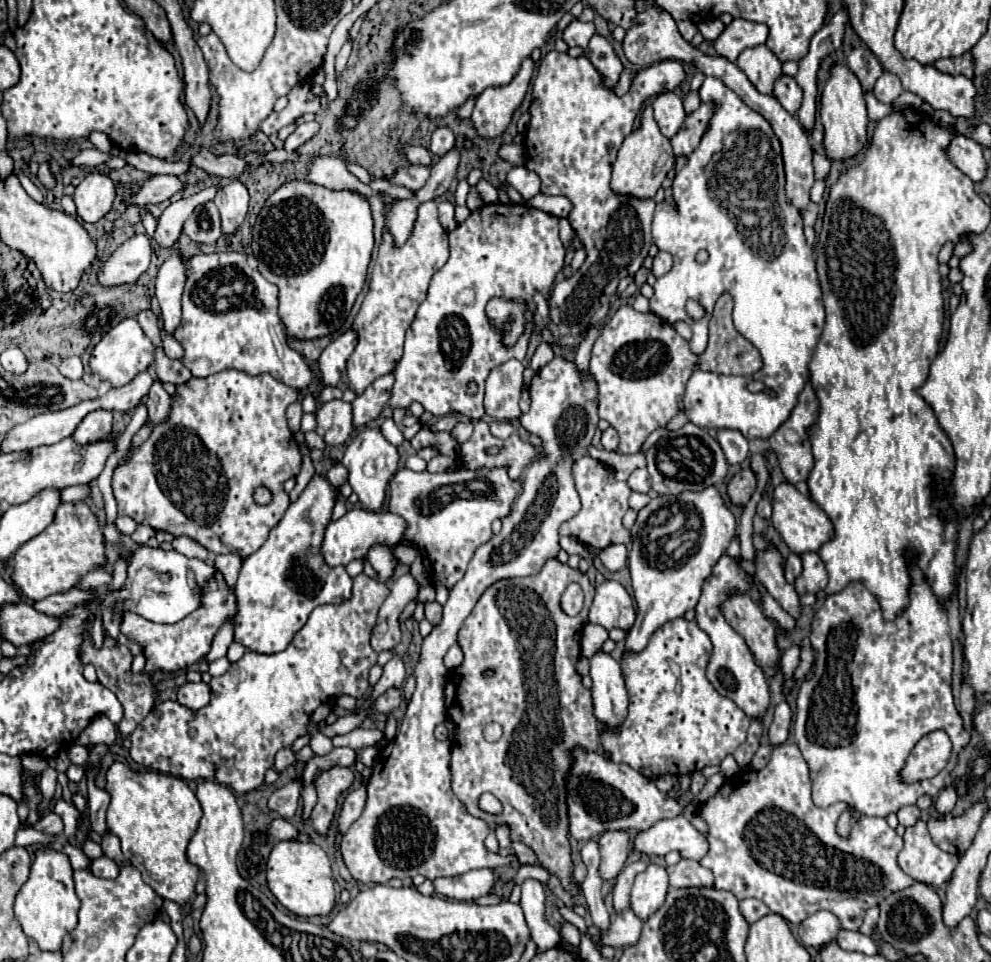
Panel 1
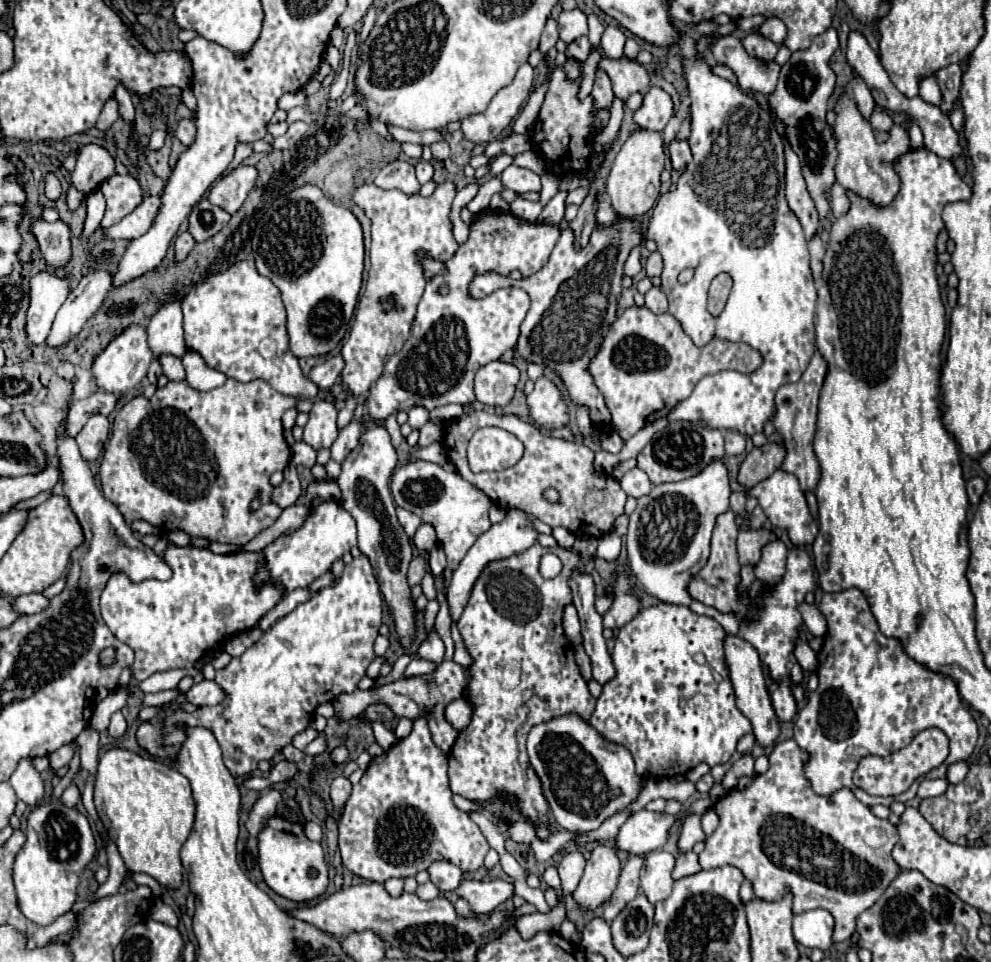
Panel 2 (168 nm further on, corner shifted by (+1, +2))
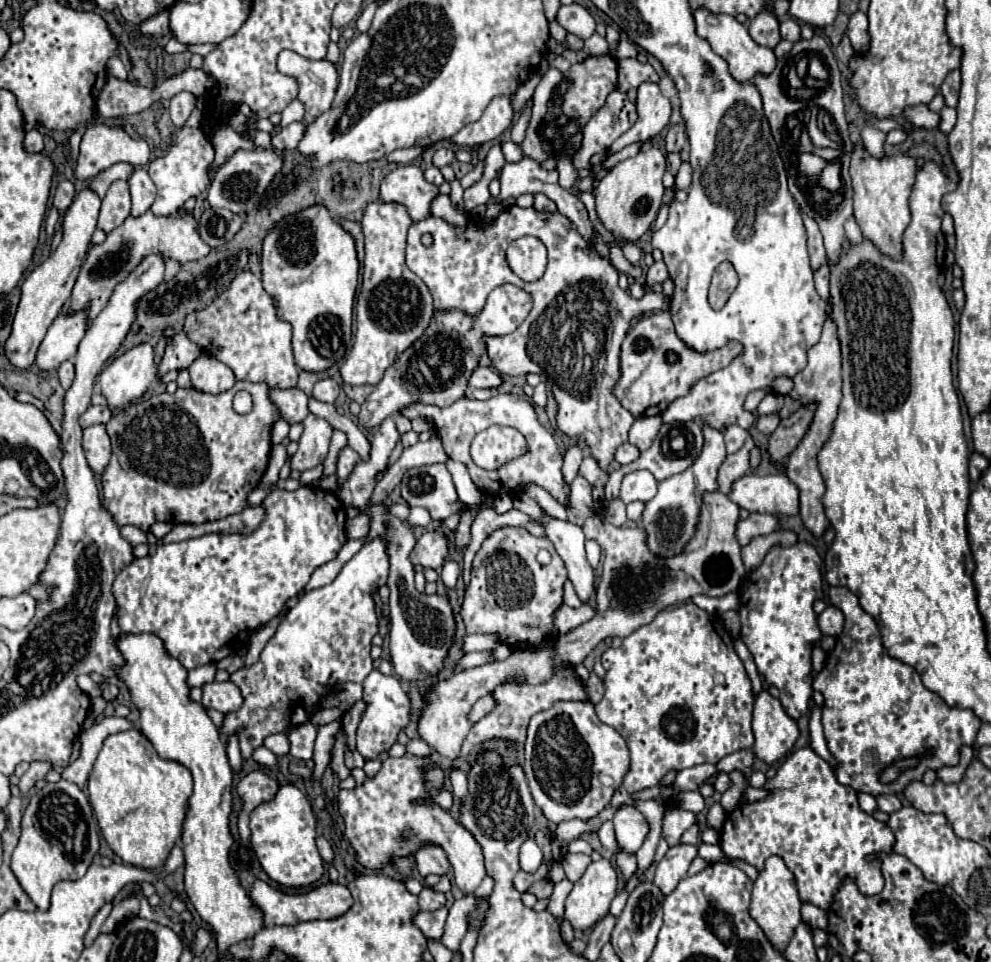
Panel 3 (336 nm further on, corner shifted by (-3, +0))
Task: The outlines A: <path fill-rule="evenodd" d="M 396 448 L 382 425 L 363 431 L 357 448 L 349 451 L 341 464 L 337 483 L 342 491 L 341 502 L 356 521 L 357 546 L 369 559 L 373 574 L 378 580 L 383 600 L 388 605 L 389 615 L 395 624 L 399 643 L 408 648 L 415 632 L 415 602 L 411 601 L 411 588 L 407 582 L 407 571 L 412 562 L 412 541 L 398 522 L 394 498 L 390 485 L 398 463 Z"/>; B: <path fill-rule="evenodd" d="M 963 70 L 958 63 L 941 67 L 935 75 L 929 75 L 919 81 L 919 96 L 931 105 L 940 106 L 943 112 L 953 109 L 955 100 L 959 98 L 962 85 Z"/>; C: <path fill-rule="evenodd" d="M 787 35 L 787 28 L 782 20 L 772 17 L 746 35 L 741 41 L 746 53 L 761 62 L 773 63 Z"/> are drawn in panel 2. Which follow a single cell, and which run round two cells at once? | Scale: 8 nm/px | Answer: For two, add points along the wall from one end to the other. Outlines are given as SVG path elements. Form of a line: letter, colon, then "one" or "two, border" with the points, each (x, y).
A: one
B: two, border (935, 75), (942, 91), (941, 105)
C: two, border (755, 30), (758, 34), (772, 40), (778, 46)

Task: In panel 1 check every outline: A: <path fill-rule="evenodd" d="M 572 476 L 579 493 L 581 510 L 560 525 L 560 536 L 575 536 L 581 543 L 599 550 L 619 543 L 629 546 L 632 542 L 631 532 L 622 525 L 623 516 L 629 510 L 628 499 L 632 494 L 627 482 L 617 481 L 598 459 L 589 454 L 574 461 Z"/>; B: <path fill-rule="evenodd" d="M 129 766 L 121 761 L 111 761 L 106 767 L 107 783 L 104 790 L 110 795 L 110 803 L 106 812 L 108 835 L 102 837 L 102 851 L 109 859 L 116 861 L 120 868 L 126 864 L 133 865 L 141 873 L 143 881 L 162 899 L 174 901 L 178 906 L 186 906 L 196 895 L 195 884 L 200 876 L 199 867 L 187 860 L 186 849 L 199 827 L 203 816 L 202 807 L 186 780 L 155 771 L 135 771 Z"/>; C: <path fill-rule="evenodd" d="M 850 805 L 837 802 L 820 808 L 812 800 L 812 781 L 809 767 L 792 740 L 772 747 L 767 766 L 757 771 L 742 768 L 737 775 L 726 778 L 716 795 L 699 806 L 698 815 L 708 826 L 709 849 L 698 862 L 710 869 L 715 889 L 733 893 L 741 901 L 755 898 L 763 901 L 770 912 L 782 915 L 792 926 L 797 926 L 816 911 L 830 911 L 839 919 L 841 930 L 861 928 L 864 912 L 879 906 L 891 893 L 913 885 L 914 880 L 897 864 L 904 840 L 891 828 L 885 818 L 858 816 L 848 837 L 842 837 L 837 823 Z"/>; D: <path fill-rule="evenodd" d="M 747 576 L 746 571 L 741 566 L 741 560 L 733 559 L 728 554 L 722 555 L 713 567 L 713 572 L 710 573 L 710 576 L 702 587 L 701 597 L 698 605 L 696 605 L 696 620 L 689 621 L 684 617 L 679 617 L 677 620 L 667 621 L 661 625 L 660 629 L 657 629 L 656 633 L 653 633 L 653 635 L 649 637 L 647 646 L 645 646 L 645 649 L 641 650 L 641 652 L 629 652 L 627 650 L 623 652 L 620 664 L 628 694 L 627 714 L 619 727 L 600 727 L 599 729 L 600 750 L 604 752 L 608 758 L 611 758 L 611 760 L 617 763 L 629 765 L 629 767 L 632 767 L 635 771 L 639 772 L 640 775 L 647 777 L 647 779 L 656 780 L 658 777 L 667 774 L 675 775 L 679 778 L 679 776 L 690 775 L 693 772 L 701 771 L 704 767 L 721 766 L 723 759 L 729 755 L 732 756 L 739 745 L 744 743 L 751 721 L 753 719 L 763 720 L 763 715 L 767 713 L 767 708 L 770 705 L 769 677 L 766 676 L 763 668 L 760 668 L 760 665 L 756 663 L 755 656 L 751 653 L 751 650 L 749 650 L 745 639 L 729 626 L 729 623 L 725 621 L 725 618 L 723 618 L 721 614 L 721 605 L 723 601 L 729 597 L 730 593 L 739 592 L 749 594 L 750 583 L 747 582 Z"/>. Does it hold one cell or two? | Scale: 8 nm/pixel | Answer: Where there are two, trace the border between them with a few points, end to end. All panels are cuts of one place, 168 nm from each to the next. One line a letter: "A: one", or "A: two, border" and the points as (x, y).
A: one
B: two, border (108, 832), (118, 839), (120, 851), (128, 863)
C: one
D: two, border (696, 620), (712, 644), (705, 676), (719, 693), (730, 698), (752, 719)

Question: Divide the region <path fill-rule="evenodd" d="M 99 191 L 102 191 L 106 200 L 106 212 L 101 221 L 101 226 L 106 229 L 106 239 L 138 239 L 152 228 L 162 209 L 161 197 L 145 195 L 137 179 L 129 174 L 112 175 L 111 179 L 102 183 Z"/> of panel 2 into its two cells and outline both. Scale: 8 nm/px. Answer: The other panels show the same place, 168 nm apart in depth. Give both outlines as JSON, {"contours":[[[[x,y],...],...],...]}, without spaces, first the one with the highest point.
{"contours":[[[[129,174],[112,175],[111,179],[102,183],[99,191],[106,200],[106,212],[101,221],[101,226],[106,230],[132,213],[146,196],[137,179]]],[[[144,196],[142,203],[140,203],[140,205],[138,205],[132,213],[126,215],[120,223],[114,225],[113,227],[109,227],[109,229],[106,230],[106,239],[138,239],[138,237],[145,235],[146,232],[152,228],[152,225],[154,225],[156,221],[156,216],[159,215],[160,209],[162,209],[160,196]]]]}

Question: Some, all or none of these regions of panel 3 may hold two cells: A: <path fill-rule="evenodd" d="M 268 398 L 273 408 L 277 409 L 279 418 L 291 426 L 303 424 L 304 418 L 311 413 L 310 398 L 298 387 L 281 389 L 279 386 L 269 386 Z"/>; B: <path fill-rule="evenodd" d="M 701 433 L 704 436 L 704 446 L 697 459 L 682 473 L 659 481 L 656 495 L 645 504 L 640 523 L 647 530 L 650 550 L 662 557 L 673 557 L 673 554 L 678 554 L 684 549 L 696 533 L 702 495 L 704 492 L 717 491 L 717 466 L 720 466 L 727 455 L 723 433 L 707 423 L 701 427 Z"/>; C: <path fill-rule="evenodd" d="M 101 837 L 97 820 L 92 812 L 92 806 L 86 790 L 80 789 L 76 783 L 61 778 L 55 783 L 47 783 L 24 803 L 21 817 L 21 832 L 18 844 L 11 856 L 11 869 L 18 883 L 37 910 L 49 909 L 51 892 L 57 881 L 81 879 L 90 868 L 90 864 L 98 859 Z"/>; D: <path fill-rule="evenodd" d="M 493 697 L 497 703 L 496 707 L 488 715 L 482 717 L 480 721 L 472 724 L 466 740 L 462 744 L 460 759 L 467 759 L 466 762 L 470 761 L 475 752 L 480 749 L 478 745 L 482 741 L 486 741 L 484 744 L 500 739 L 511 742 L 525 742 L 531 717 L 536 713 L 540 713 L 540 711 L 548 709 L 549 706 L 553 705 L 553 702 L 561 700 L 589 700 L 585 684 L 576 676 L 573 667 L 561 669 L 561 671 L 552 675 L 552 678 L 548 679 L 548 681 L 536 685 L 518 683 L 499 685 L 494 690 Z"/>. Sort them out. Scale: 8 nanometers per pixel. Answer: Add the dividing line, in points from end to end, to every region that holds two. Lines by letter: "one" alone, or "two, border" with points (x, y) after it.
A: one
B: one
C: one
D: one

